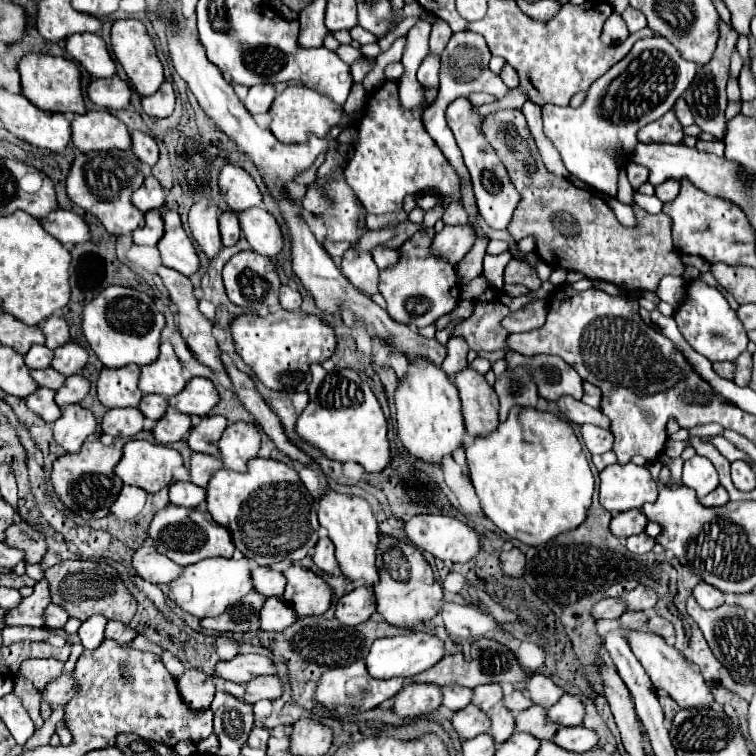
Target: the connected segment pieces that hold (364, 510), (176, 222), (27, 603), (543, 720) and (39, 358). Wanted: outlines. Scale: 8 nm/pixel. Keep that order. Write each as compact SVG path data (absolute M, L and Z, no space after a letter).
M327 492L319 502L319 524L327 528L331 542L335 544L335 558L339 562L341 574L349 582L365 580L365 588L373 590L379 580L379 572L375 566L377 544L379 544L379 530L377 520L371 514L369 504L357 496L345 496L337 492Z
M167 206L159 212L165 222L165 234L157 244L163 266L173 268L185 276L191 276L193 272L199 270L199 258L195 254L195 248L193 248L187 232L183 230L181 216L177 210L167 208Z
M37 582L35 592L29 598L23 598L21 604L5 614L5 626L43 626L43 610L49 604L47 582Z
M531 706L531 708L515 714L515 730L527 732L539 740L551 740L557 732L557 724L547 720L545 708Z
M33 344L31 350L25 354L25 364L33 370L33 368L47 368L53 360L53 350Z

